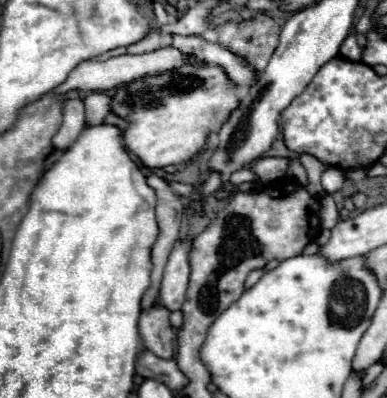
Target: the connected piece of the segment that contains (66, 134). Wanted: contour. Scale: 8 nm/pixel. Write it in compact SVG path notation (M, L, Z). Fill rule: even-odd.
M80 98L76 100L68 100L64 104L64 122L60 126L60 130L56 132L56 136L52 138L54 148L68 148L82 132L86 120L84 120L84 104Z

